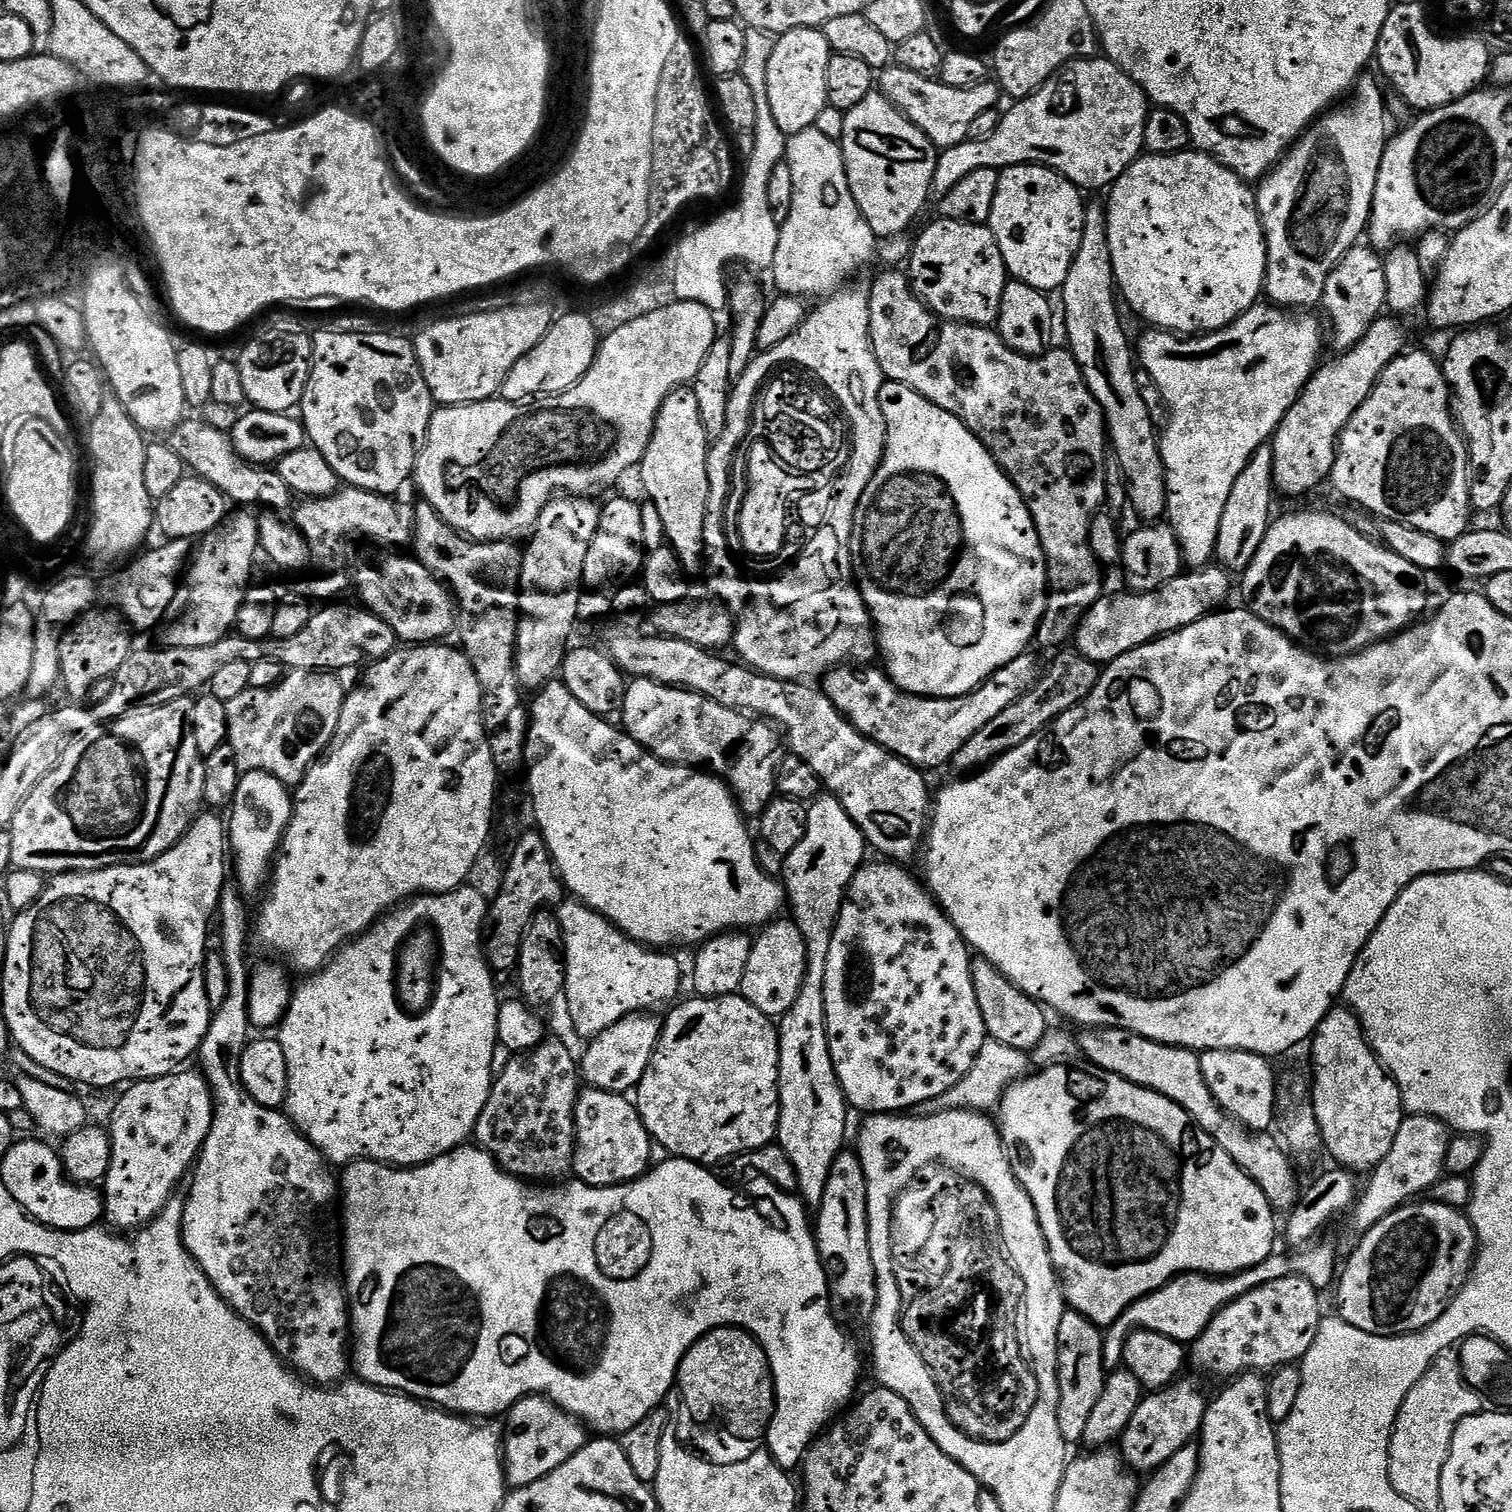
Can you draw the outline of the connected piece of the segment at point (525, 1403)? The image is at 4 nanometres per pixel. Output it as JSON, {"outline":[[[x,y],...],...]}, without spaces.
{"outline":[[[544,1394],[522,1397],[508,1409],[506,1419],[508,1429],[502,1432],[504,1475],[512,1488],[530,1486],[530,1482],[546,1478],[546,1474],[558,1470],[562,1462],[574,1458],[574,1454],[578,1454],[586,1443],[585,1425]]]}

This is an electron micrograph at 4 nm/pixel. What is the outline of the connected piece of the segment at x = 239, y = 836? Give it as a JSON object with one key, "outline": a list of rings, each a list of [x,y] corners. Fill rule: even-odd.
{"outline":[[[246,772],[241,775],[236,796],[230,805],[230,856],[236,859],[234,880],[240,885],[241,892],[251,894],[269,883],[272,865],[292,817],[293,799],[289,785],[274,778],[274,774]]]}

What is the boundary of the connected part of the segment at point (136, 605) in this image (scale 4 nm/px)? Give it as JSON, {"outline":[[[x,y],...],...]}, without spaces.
{"outline":[[[170,540],[160,542],[157,548],[152,548],[149,552],[143,552],[127,565],[128,572],[121,574],[120,581],[112,588],[112,596],[116,599],[115,607],[122,613],[123,619],[133,629],[136,627],[140,632],[148,632],[168,615],[168,607],[170,602],[174,602],[174,594],[182,583],[190,560],[190,544],[186,540]]]}

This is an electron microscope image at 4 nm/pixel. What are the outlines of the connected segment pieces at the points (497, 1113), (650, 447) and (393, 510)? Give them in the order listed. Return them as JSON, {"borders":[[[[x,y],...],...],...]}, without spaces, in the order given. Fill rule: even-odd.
{"borders":[[[[545,1038],[538,1046],[534,1046],[528,1052],[518,1052],[508,1057],[508,1064],[498,1073],[492,1081],[490,1098],[486,1098],[486,1106],[482,1106],[482,1114],[476,1123],[474,1140],[484,1151],[489,1152],[505,1172],[511,1176],[519,1176],[525,1182],[556,1182],[567,1177],[572,1172],[572,1159],[576,1153],[576,1098],[582,1088],[582,1077],[578,1071],[578,1060],[572,1052],[560,1040]]],[[[691,387],[675,388],[658,410],[638,473],[644,483],[644,496],[658,508],[662,518],[664,539],[674,554],[678,554],[688,574],[699,573],[704,566],[704,527],[710,502],[709,451],[710,441],[702,426],[702,414],[698,414],[698,398],[694,398]]],[[[351,486],[341,487],[333,496],[323,496],[311,501],[312,508],[304,508],[294,516],[296,529],[302,533],[308,543],[308,551],[316,556],[328,568],[340,564],[340,551],[344,548],[348,536],[369,536],[377,540],[380,546],[400,546],[396,544],[413,543],[412,531],[416,525],[413,505],[399,504],[399,499],[380,496],[377,492],[367,492]]]]}

